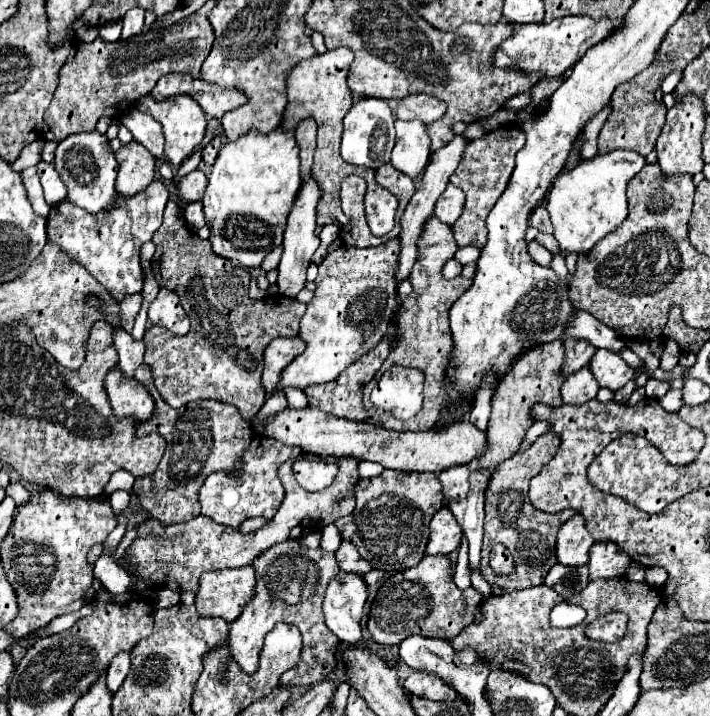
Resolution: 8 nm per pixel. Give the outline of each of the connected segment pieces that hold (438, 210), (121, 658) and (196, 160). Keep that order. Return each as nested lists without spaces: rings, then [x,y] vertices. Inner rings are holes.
[[[448,184],[446,190],[442,192],[442,196],[440,196],[438,202],[436,202],[434,216],[436,216],[440,222],[452,226],[452,224],[460,218],[460,214],[462,214],[464,200],[466,200],[464,192],[462,192],[458,186]]]
[[[130,652],[116,654],[116,658],[112,658],[110,668],[108,668],[108,690],[110,692],[116,692],[120,688],[128,670],[130,670]]]
[[[202,150],[196,151],[190,158],[188,158],[179,168],[177,175],[174,177],[175,187],[177,188],[180,179],[191,171],[197,169],[202,160]]]

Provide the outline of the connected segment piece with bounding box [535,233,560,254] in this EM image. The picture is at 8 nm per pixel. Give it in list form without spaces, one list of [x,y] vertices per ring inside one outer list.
[[[539,233],[535,239],[552,254],[558,254],[560,252],[559,244],[552,234]]]

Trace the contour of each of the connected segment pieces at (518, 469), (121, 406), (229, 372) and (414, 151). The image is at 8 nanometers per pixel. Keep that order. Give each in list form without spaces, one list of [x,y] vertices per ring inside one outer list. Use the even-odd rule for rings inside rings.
[[[548,432],[548,434],[538,436],[530,448],[514,454],[510,460],[502,462],[490,480],[490,486],[486,490],[488,498],[486,498],[484,544],[482,544],[482,576],[492,586],[494,596],[544,584],[548,570],[556,564],[556,532],[566,520],[570,520],[576,514],[576,510],[548,514],[548,512],[534,508],[528,498],[530,478],[536,476],[540,472],[540,468],[544,468],[554,458],[556,446],[560,446],[560,438],[556,438],[556,434]],[[494,544],[504,544],[510,550],[512,558],[516,562],[516,570],[512,574],[500,576],[494,570],[490,570],[488,554]]]
[[[118,366],[106,374],[104,388],[116,416],[132,416],[138,424],[152,416],[154,400],[148,390],[136,378],[126,378]]]
[[[174,200],[166,204],[164,222],[152,242],[156,244],[156,254],[152,258],[156,282],[180,296],[192,320],[186,336],[176,336],[164,328],[150,328],[146,332],[144,362],[152,370],[156,390],[172,408],[210,398],[236,406],[244,420],[252,420],[266,402],[260,380],[264,350],[278,336],[298,336],[298,324],[306,304],[284,296],[268,296],[266,300],[248,298],[248,270],[212,254],[208,240],[200,240],[196,232],[188,230],[182,222],[178,202]]]
[[[396,120],[396,146],[392,150],[392,166],[416,178],[430,158],[430,138],[424,122]]]

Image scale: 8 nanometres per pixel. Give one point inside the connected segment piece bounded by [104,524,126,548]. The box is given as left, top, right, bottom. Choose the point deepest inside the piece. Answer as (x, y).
(116, 535)

